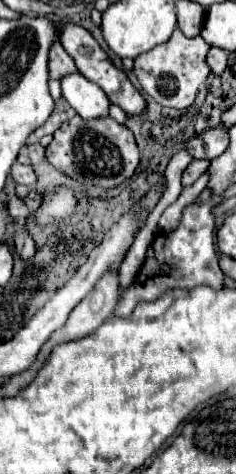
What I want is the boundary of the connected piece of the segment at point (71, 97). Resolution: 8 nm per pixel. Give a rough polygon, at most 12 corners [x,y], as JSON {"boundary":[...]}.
{"boundary":[[84,75],[60,79],[62,97],[82,119],[106,117],[108,97]]}

